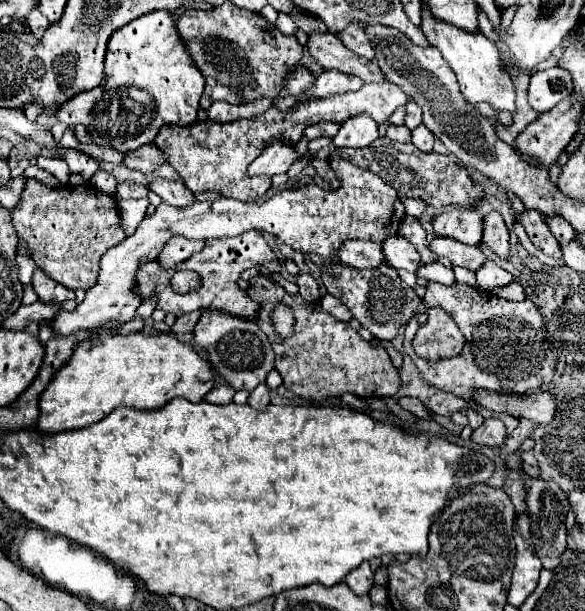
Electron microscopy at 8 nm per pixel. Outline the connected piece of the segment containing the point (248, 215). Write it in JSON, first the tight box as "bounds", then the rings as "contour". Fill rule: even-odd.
{"bounds":[50,153,404,337],"contour":[[[336,153],[328,159],[332,169],[340,179],[340,187],[336,191],[324,191],[316,183],[308,183],[304,189],[284,189],[278,191],[266,203],[242,203],[230,197],[222,197],[214,203],[196,201],[190,207],[174,207],[168,203],[160,203],[154,215],[144,217],[132,237],[126,237],[120,245],[108,249],[100,259],[100,275],[96,285],[86,289],[84,301],[70,313],[60,309],[56,317],[50,321],[54,335],[74,335],[78,331],[86,331],[92,337],[100,333],[116,335],[122,323],[134,319],[136,309],[140,307],[140,299],[132,295],[134,271],[148,259],[156,259],[164,247],[164,243],[172,235],[184,235],[190,239],[214,239],[214,237],[238,237],[244,231],[256,229],[266,231],[278,237],[282,243],[302,251],[316,253],[320,257],[336,255],[336,249],[348,239],[366,239],[366,241],[384,241],[388,235],[396,235],[400,221],[404,217],[404,205],[398,199],[396,191],[386,185],[378,175],[360,169]],[[396,219],[396,229],[392,223]],[[106,323],[114,323],[116,327],[104,331]]]}

